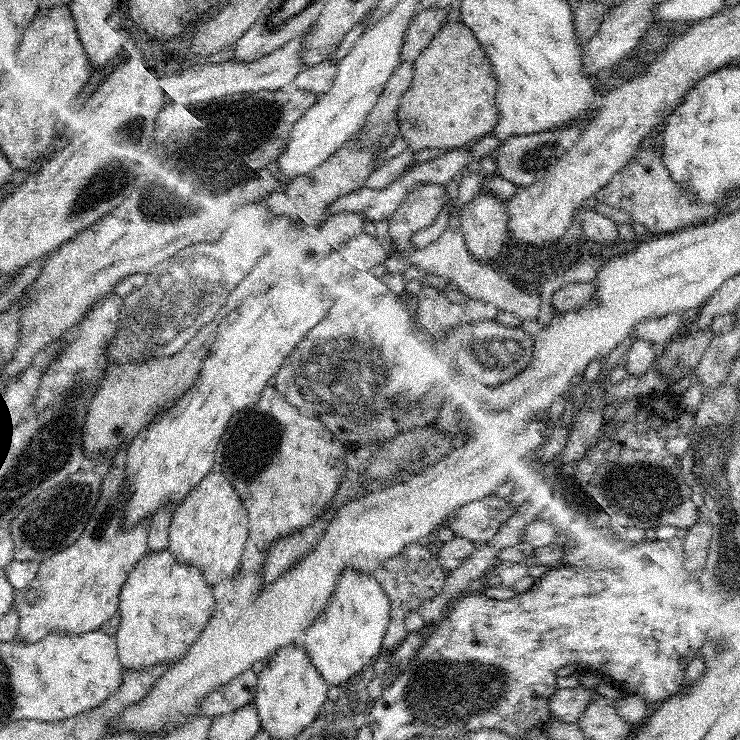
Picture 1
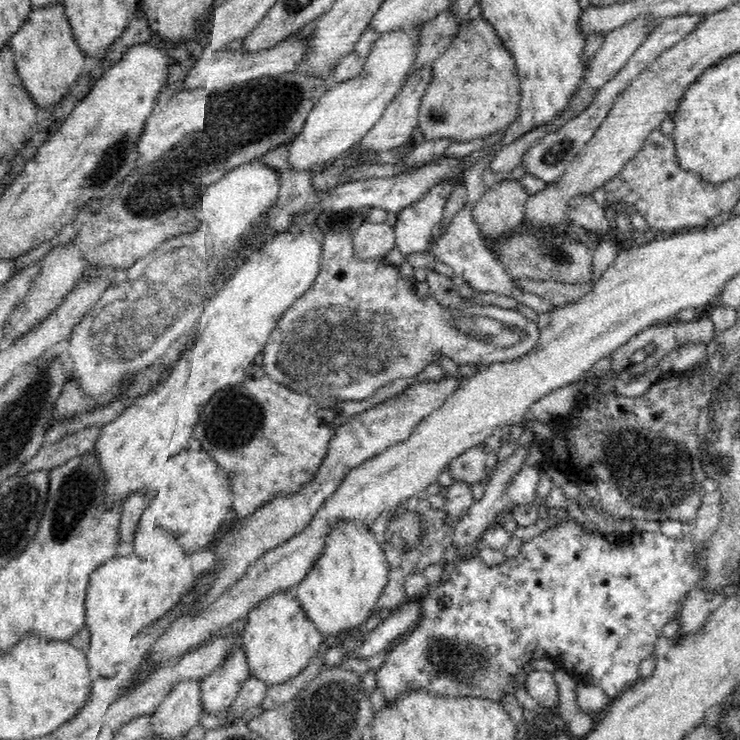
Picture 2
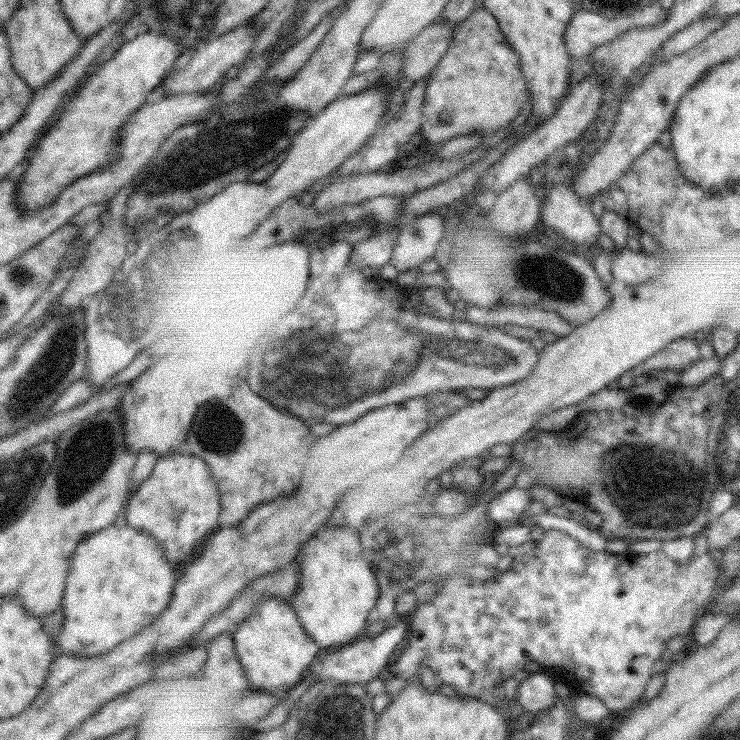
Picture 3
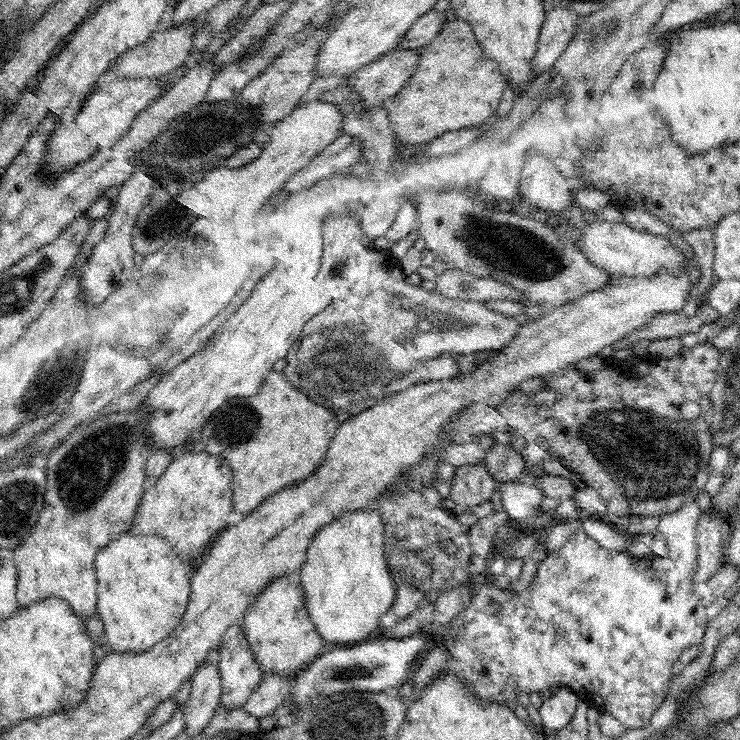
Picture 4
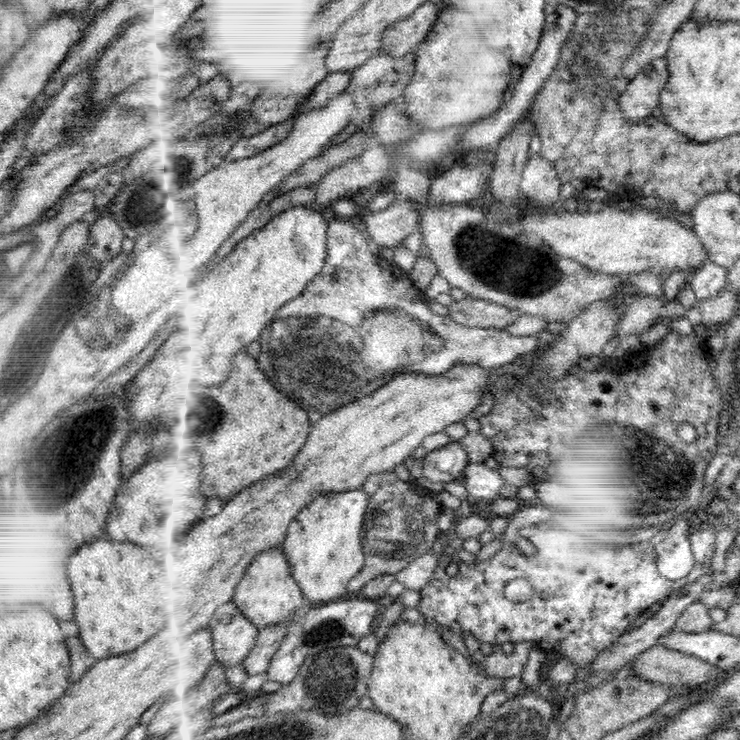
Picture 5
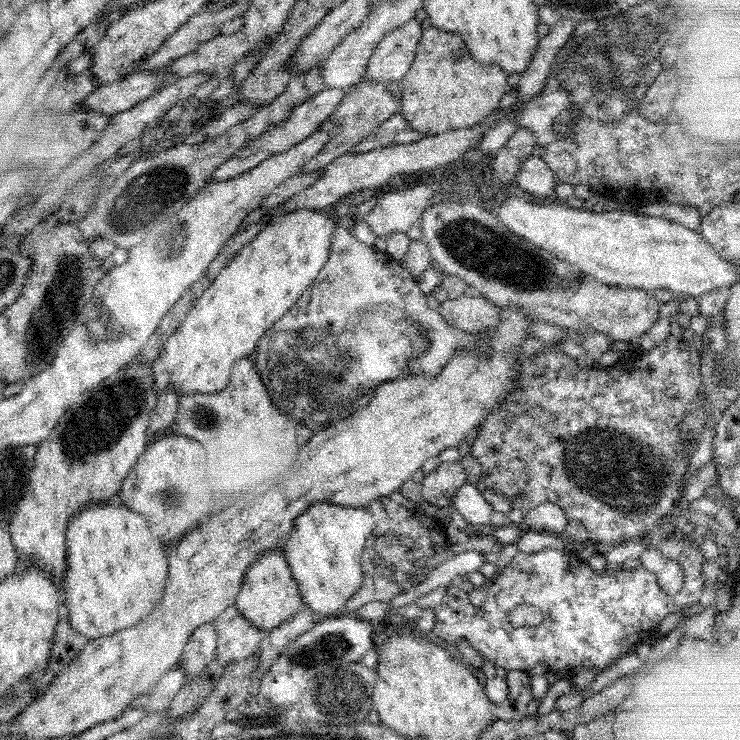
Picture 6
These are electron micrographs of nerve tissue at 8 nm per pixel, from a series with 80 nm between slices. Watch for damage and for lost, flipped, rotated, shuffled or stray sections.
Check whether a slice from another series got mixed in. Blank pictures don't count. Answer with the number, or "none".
none

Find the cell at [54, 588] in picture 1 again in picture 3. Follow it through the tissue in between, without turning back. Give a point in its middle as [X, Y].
[91, 480]

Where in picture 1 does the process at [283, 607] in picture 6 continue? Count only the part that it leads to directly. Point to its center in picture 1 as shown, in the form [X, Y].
[290, 692]

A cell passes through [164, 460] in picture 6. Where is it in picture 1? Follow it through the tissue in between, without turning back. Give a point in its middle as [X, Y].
[210, 526]

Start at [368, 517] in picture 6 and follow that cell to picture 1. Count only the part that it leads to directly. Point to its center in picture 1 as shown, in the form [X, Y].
[352, 632]

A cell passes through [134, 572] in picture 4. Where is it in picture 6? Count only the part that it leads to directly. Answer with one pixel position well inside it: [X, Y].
[116, 571]

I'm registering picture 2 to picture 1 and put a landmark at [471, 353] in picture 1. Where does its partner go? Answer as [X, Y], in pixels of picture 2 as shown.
[486, 336]

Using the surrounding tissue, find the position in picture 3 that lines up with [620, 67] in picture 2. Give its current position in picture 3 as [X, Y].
[618, 81]

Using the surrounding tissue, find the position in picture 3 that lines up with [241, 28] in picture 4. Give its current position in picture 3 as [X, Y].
[269, 40]

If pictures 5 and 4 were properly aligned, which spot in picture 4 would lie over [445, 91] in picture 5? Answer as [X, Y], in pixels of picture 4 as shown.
[433, 99]

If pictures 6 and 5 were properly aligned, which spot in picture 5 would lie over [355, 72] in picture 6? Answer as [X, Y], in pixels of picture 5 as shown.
[351, 58]

